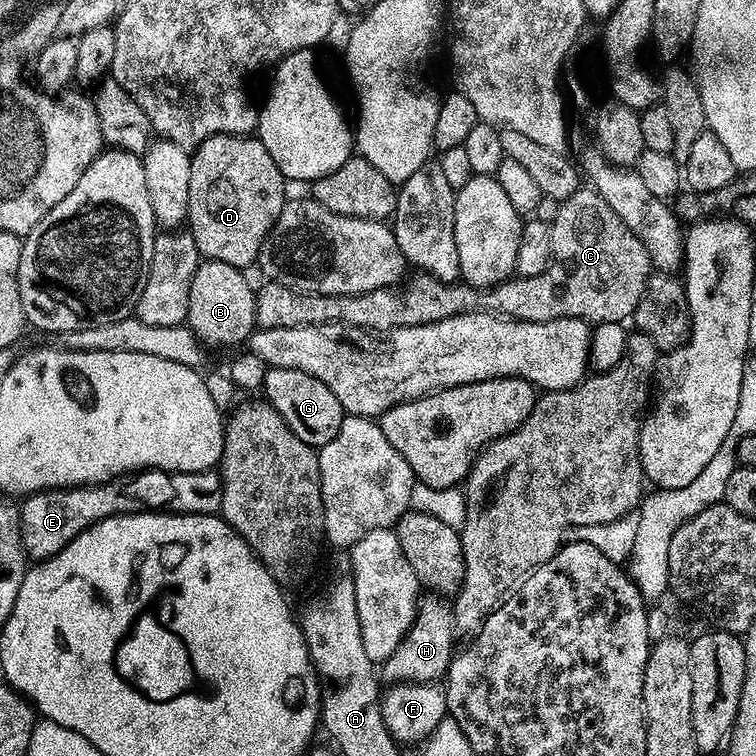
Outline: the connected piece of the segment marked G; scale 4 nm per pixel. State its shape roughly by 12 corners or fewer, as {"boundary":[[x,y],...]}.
{"boundary":[[268,368],[263,399],[317,450],[346,415],[330,386]]}

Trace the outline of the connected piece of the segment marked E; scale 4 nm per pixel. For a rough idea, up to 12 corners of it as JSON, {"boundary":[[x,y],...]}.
{"boundary":[[146,468],[23,497],[25,557],[111,516],[222,506],[219,471]]}

